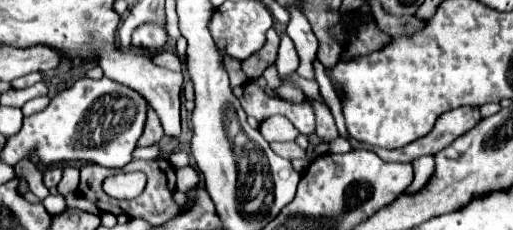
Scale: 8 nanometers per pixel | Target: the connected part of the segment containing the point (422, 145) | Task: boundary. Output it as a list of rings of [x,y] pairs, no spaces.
[[[459,107],[455,111],[447,111],[443,113],[433,131],[429,135],[425,135],[423,139],[417,139],[415,143],[409,143],[407,147],[401,149],[375,149],[375,147],[367,147],[373,149],[383,161],[403,161],[403,163],[411,163],[413,159],[421,157],[421,155],[435,155],[437,151],[441,151],[443,147],[449,147],[449,143],[453,139],[457,139],[459,135],[465,135],[471,127],[475,127],[479,123],[481,115],[477,107]]]

